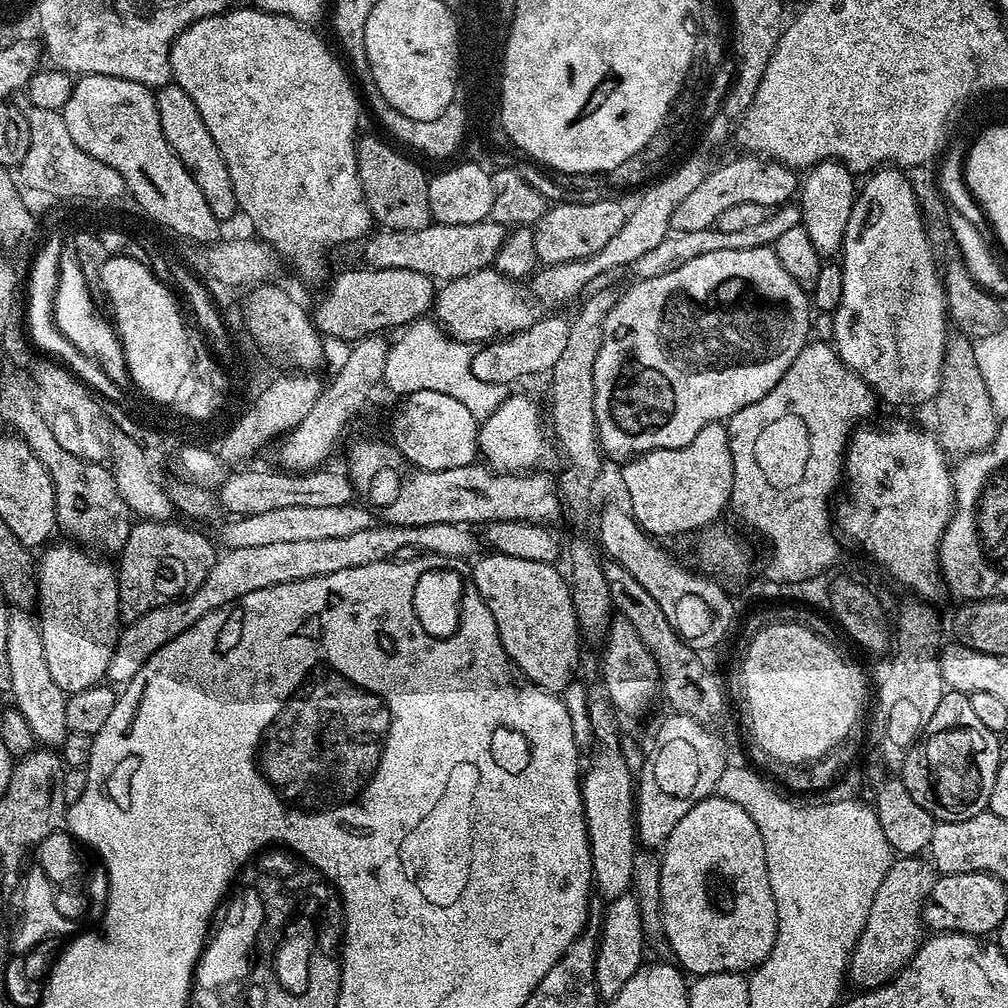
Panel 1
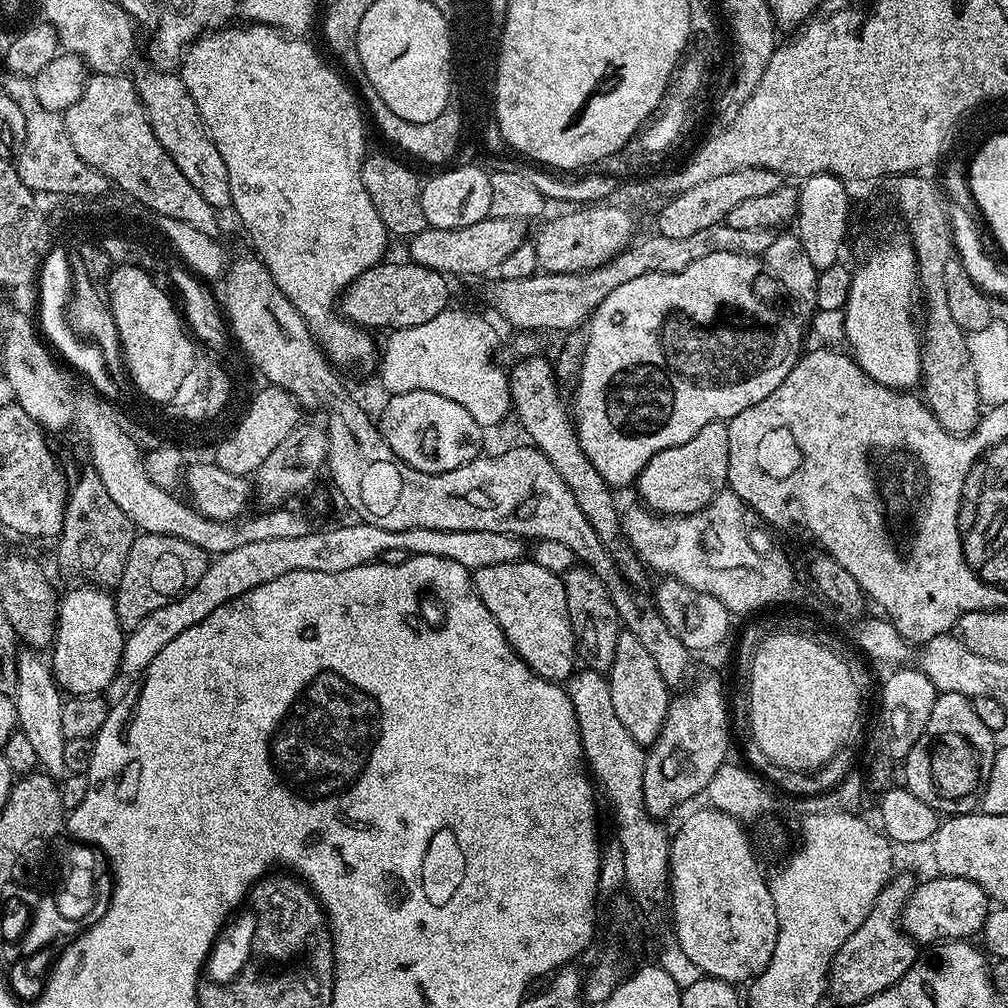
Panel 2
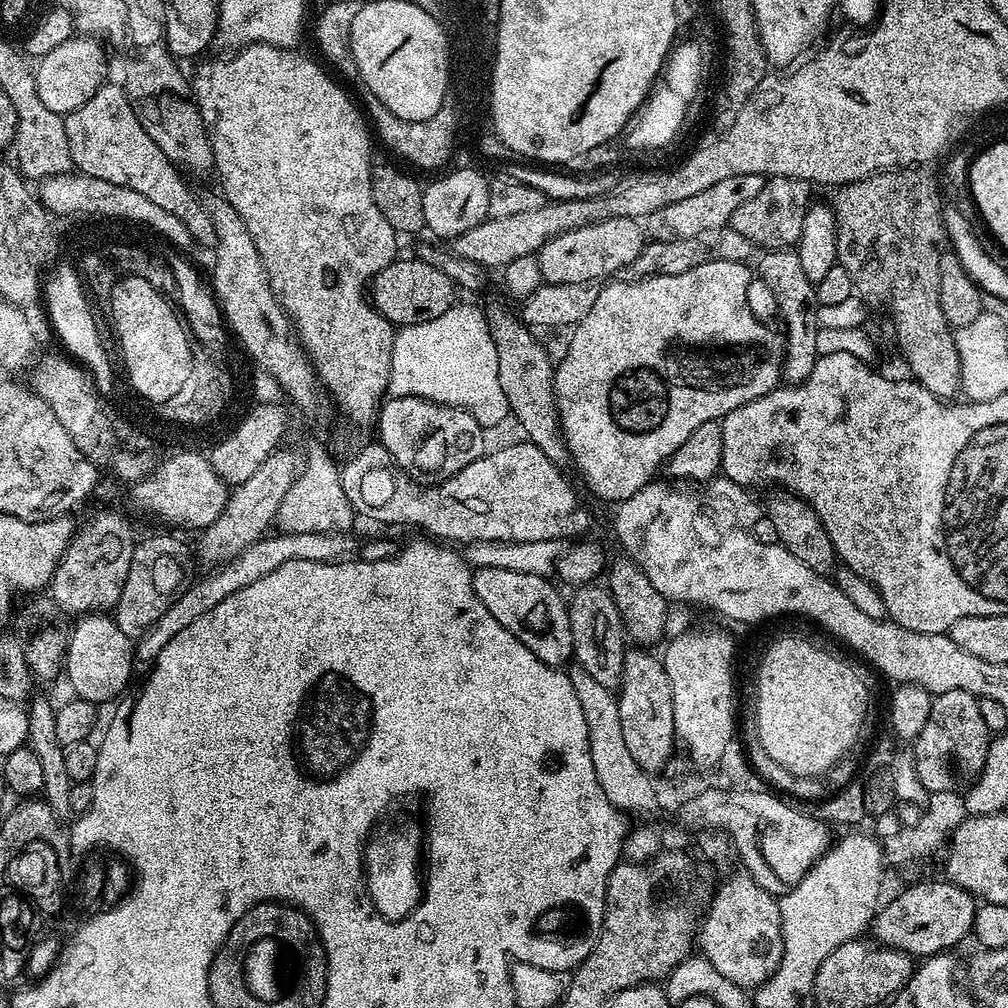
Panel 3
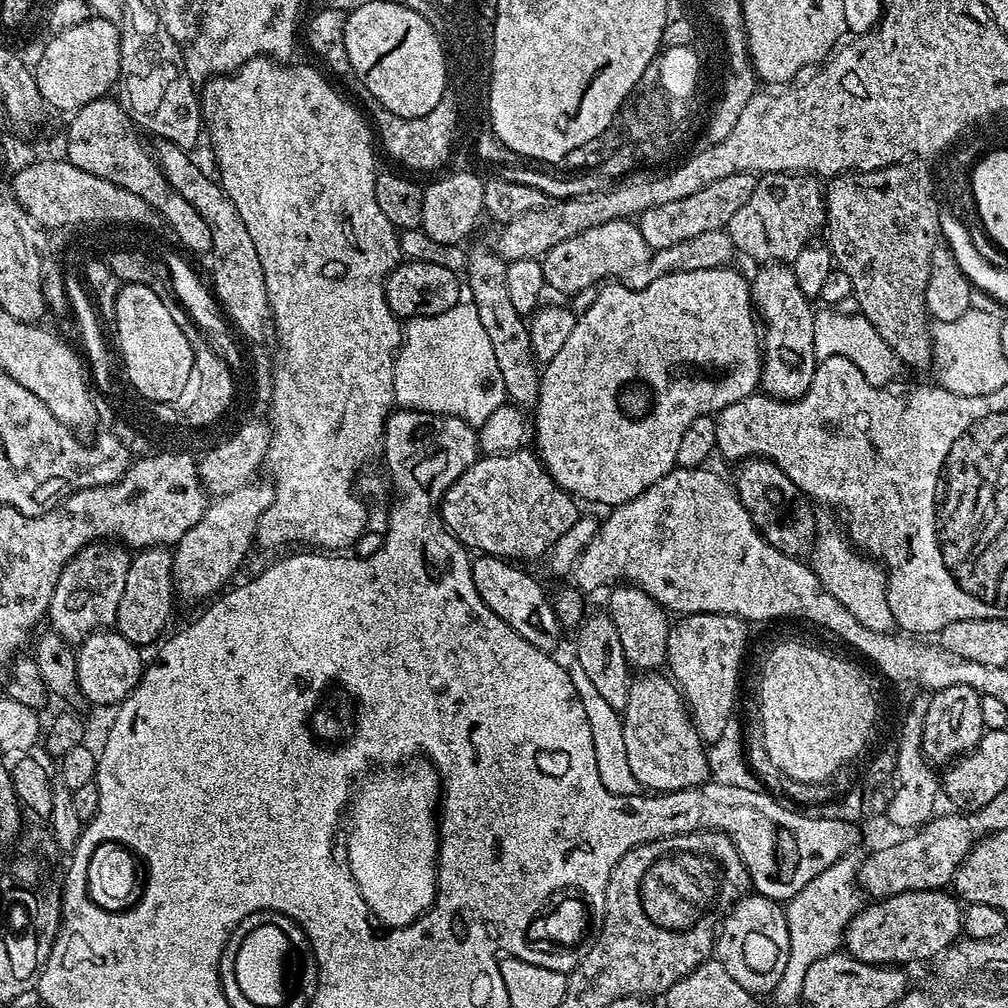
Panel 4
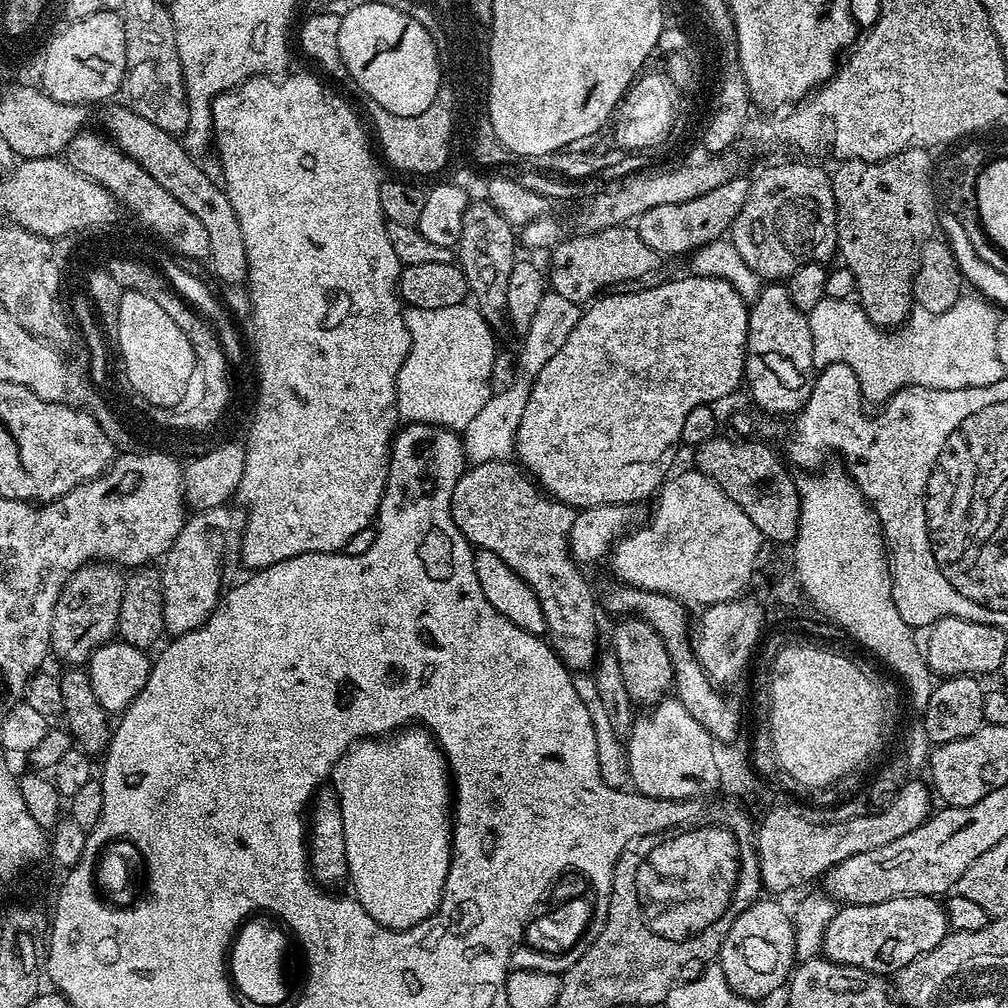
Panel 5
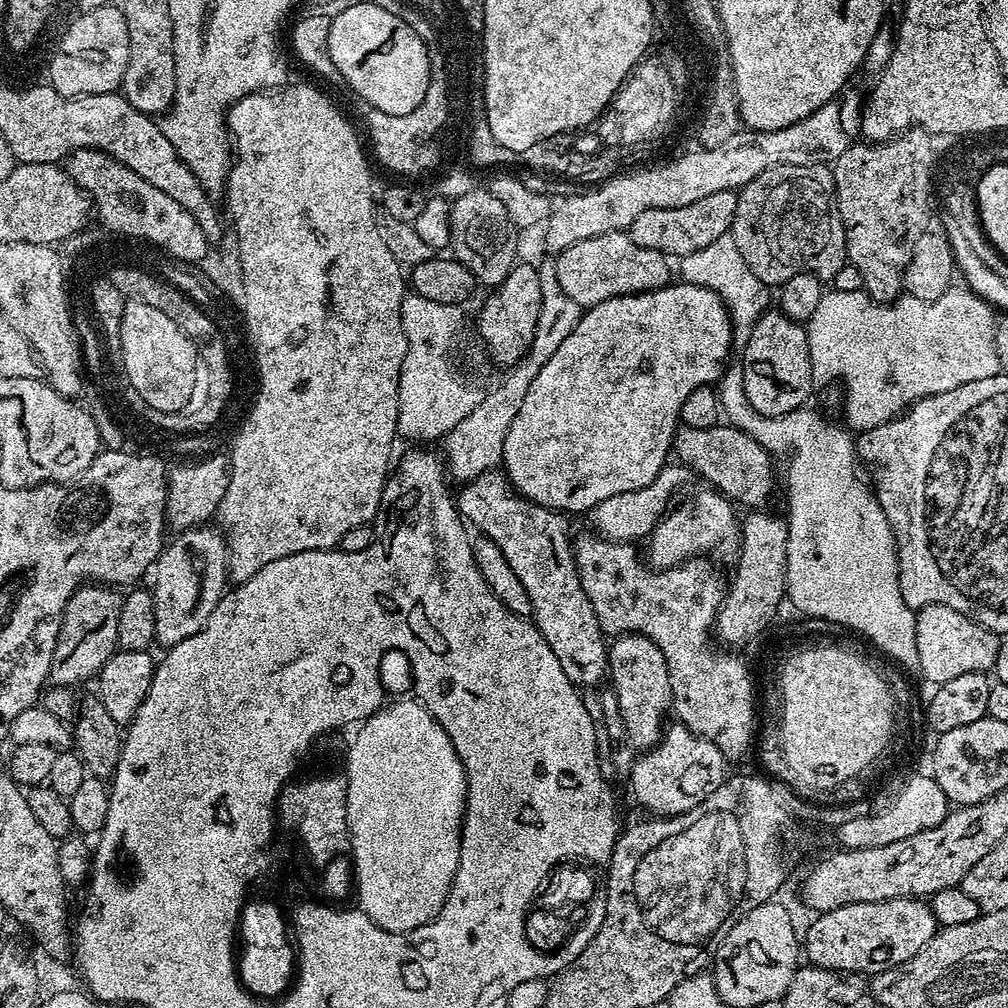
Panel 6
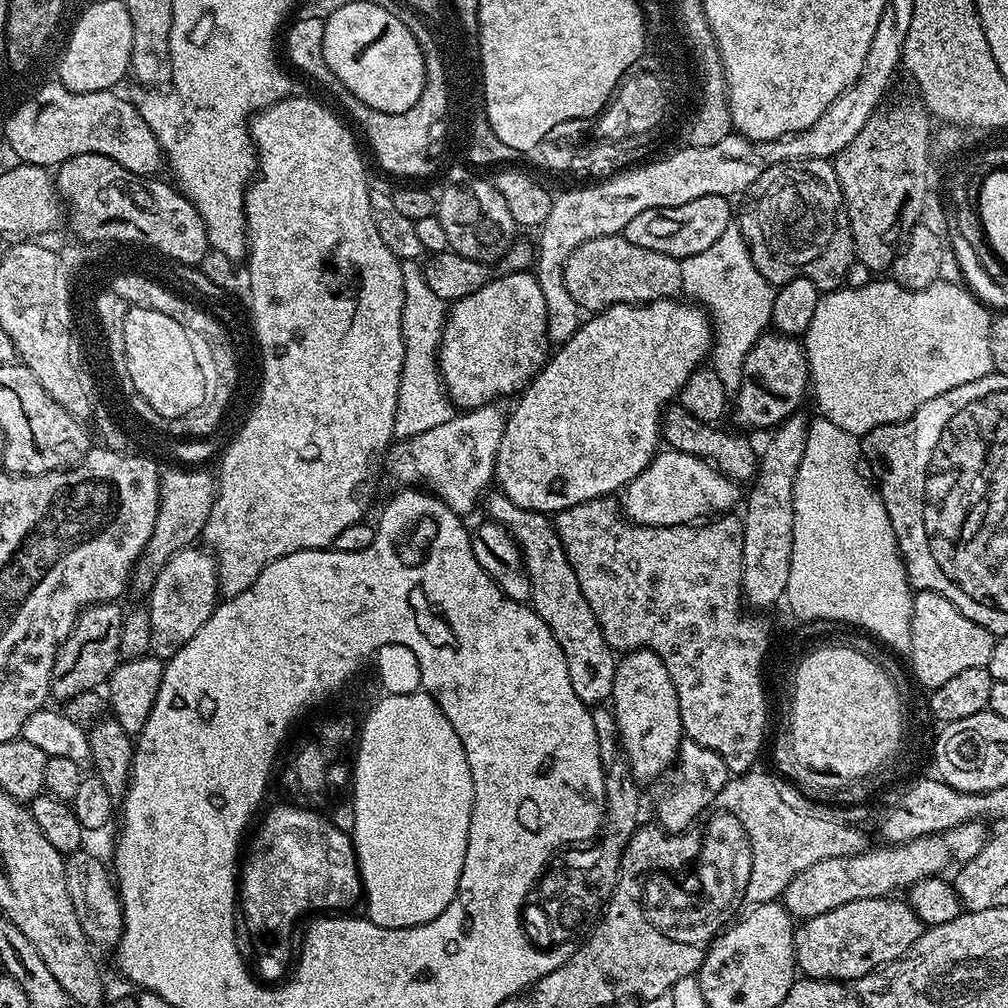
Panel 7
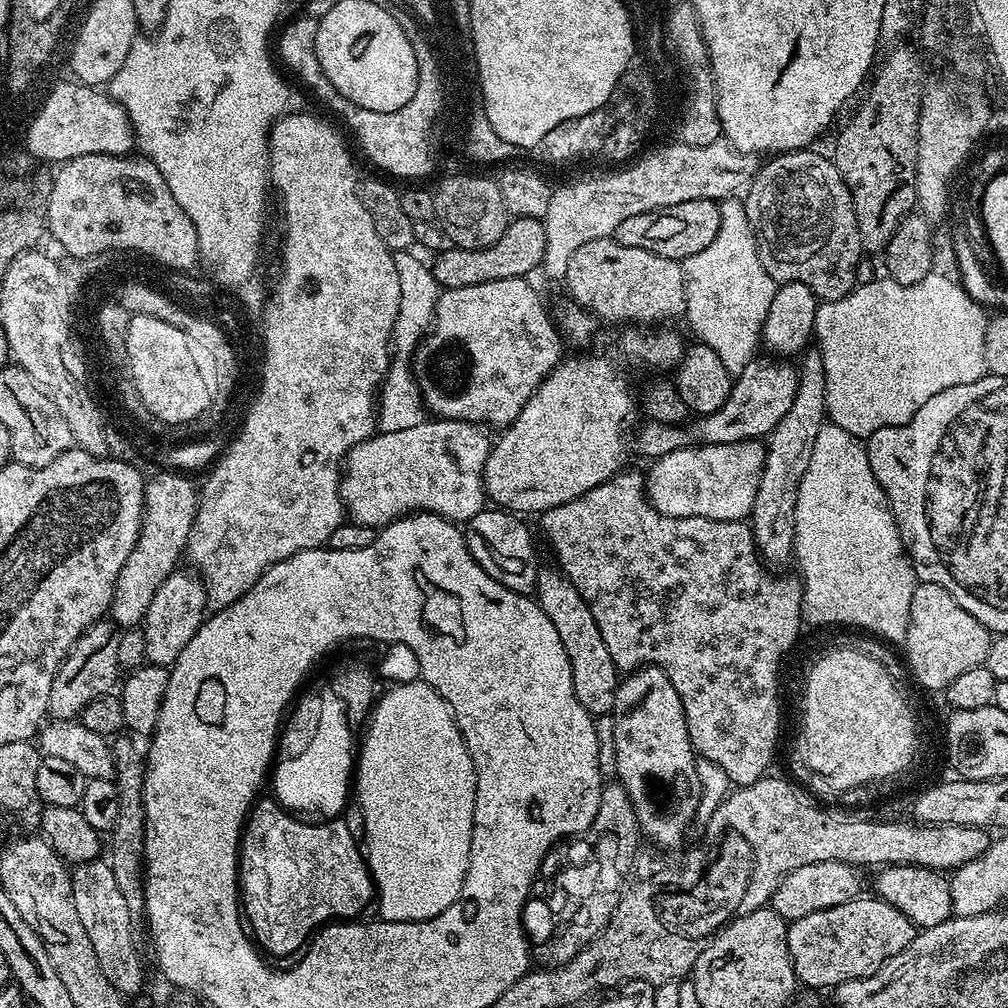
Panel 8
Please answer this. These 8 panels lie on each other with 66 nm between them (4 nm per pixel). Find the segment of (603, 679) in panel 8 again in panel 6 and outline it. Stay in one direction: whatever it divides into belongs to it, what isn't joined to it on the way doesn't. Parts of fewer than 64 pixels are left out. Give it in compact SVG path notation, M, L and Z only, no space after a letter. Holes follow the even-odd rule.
M500 470L478 474L478 478L467 481L461 488L464 488L460 496L458 492L461 517L469 525L472 523L479 535L490 538L502 550L502 556L510 562L510 570L518 574L522 586L528 584L528 560L532 556L552 556L552 528L570 528L565 513L527 500Z

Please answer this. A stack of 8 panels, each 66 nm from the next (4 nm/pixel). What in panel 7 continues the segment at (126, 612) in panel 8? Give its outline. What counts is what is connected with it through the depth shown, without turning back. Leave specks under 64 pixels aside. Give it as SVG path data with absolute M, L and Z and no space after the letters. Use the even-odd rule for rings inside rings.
M196 466L172 467L176 468L160 473L160 505L154 530L130 577L131 587L136 587L138 591L144 592L143 594L151 593L162 566L170 562L175 552L181 552L183 548L195 545L201 539L206 522L210 518L212 504L216 501L211 471L199 472L200 468Z

